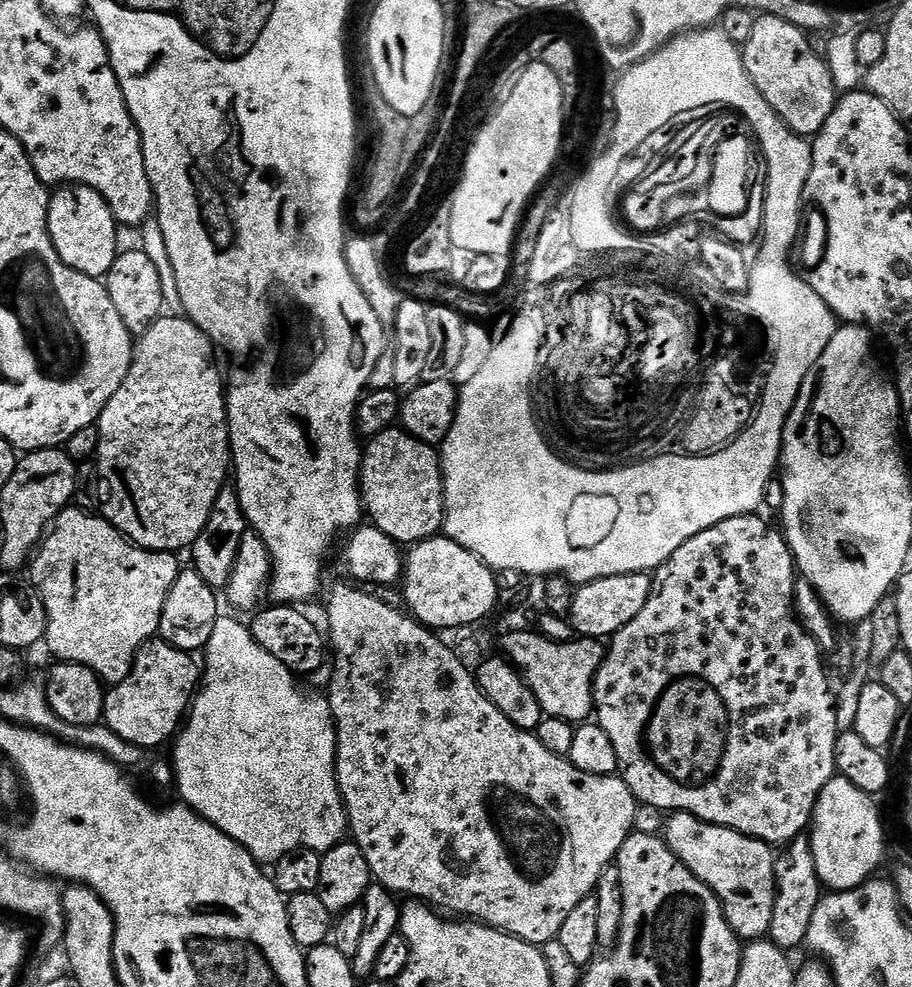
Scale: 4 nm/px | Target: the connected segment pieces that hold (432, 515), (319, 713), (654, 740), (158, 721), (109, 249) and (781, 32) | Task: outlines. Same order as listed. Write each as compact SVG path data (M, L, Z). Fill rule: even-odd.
M400 426L390 427L382 434L371 437L371 439L363 445L362 455L360 457L360 499L364 505L367 519L375 524L378 530L382 530L382 534L386 534L401 546L411 546L423 540L428 540L431 536L437 535L444 527L444 470L440 462L439 451L437 451L433 445L414 438Z
M228 614L221 615L220 620L218 622L214 622L214 634L208 643L206 655L208 655L208 657L205 658L204 664L202 660L202 668L203 671L205 668L208 673L206 673L205 676L203 673L202 680L203 683L205 680L208 685L206 685L205 688L203 685L203 687L199 689L198 695L195 697L194 703L191 705L190 715L187 717L186 723L183 725L182 731L179 735L175 737L174 745L176 744L176 749L173 750L172 756L170 756L170 763L174 769L174 788L177 788L177 790L180 791L179 799L183 801L183 803L187 804L189 808L194 809L199 816L206 818L214 826L218 826L218 830L222 830L222 834L226 834L230 838L234 838L234 842L241 844L241 846L244 847L244 849L246 849L254 859L256 859L256 863L261 866L275 865L276 861L281 860L287 852L294 850L295 848L309 848L310 850L314 850L315 852L321 854L330 851L333 846L341 843L341 841L349 835L350 829L348 826L348 812L344 809L344 799L340 793L340 783L336 780L336 723L334 722L332 711L328 705L327 695L320 694L320 696L315 696L312 692L303 692L303 690L296 685L298 680L293 672L291 672L286 666L282 666L282 662L278 662L278 658L274 658L274 654L269 654L267 650L262 650L262 646L258 646L258 642L254 642L251 627L249 627L245 621L243 624L242 621L235 620L234 617L228 616Z
M753 514L753 515L751 515L751 516L739 516L739 517L738 517L738 518L726 518L726 522L718 522L718 526L710 526L710 530L702 530L702 534L694 534L694 538L690 538L690 539L689 539L689 540L687 540L687 541L686 541L686 542L682 542L682 546L678 546L678 550L674 550L674 554L670 554L670 558L669 558L669 559L668 559L668 561L667 561L667 562L666 562L666 563L665 563L665 564L664 564L664 565L663 565L663 566L661 566L661 567L660 567L660 568L657 568L657 569L655 569L655 572L654 572L654 575L653 575L653 576L652 576L652 577L651 577L651 579L652 579L652 592L651 592L651 593L650 593L650 594L649 594L649 601L648 601L648 602L646 602L646 606L644 606L644 607L643 607L643 609L642 609L642 611L641 611L641 612L639 612L639 614L637 614L637 615L635 615L635 617L634 617L634 618L633 618L633 619L631 619L631 620L630 620L630 622L627 622L627 623L626 623L626 626L625 626L625 627L624 627L624 628L622 628L622 629L618 629L618 631L617 631L617 632L616 632L616 633L614 633L614 634L613 634L613 635L612 635L612 636L611 636L611 637L610 637L610 643L612 643L612 645L611 645L611 644L610 644L610 643L609 643L609 644L608 644L608 645L607 645L607 648L606 648L606 651L605 651L605 654L604 654L604 661L603 661L603 662L602 662L602 666L601 666L601 667L600 667L600 669L599 669L599 670L598 670L598 674L597 674L597 675L596 675L596 681L595 681L595 682L594 682L594 694L593 694L593 695L592 695L592 698L593 698L593 701L594 701L594 716L595 716L595 719L596 719L596 720L597 720L597 721L598 721L598 723L599 723L599 725L600 725L600 728L601 728L601 729L602 729L602 730L606 730L606 734L610 734L610 742L614 742L614 754L618 754L618 762L619 762L619 763L620 763L620 766L619 766L619 771L620 771L620 772L621 772L621 773L622 773L622 775L623 775L623 778L624 778L624 781L625 781L625 782L626 782L626 786L630 786L630 790L631 790L631 791L632 791L632 792L633 792L633 794L634 794L634 795L635 795L635 796L636 796L636 799L637 799L637 801L639 801L639 803L640 803L640 804L641 804L641 805L644 805L644 804L649 804L649 806L650 806L650 807L652 807L652 808L665 808L665 810L666 810L666 811L665 811L665 813L668 813L668 814L671 814L671 813L674 813L674 812L689 812L689 813L690 813L690 814L694 814L694 815L695 815L695 816L697 816L697 817L698 817L698 819L700 819L700 820L705 820L705 822L707 822L707 823L708 823L708 824L717 824L717 825L718 825L718 826L722 826L722 827L723 827L723 828L729 828L729 829L730 829L730 830L734 830L734 831L735 831L735 832L741 832L741 833L742 833L742 834L746 834L746 835L747 835L747 836L752 836L752 837L753 837L753 838L755 838L755 839L756 839L756 840L765 840L765 841L766 841L766 842L767 842L767 844L771 844L771 845L773 845L773 846L783 846L783 845L785 845L785 844L787 844L787 843L788 843L788 841L790 841L790 840L793 840L793 838L794 838L794 837L795 837L795 836L799 836L799 835L801 835L801 833L803 833L803 832L804 832L804 831L805 831L805 829L807 829L807 828L808 828L808 827L809 827L809 825L811 825L811 823L812 823L812 811L814 811L814 809L816 809L816 803L817 803L817 802L818 802L818 798L819 798L819 797L820 797L820 795L821 795L821 794L822 794L822 790L823 790L823 789L824 789L824 787L825 787L825 786L826 786L826 782L830 782L830 781L831 781L831 780L832 780L832 778L833 778L833 776L835 776L835 775L837 775L837 770L836 770L836 755L835 755L835 754L834 754L834 746L835 746L835 745L836 745L836 737L837 737L837 736L839 736L839 735L840 735L840 731L839 731L839 730L838 730L838 725L837 725L837 719L836 719L836 717L835 717L835 708L836 708L836 695L837 695L837 693L836 693L836 692L835 692L835 691L834 691L834 684L833 684L833 686L832 686L832 684L831 684L831 682L830 682L830 681L828 681L828 672L827 672L827 670L826 670L826 669L824 669L824 659L826 659L826 656L825 656L825 653L824 653L824 652L823 652L823 651L822 651L822 649L821 649L821 646L820 646L820 643L818 643L818 641L817 641L817 640L816 640L816 639L815 639L815 638L813 638L813 637L812 637L812 635L810 635L810 633L809 633L809 632L808 632L808 631L807 631L807 630L806 630L806 629L804 629L804 625L803 625L803 623L802 623L802 621L801 621L801 619L800 619L800 617L799 617L799 615L798 615L798 605L797 605L797 603L796 603L796 585L797 585L797 583L798 583L798 569L797 569L797 566L796 566L796 559L794 559L794 557L793 557L793 556L792 556L792 551L791 551L791 550L790 550L790 546L789 546L789 545L788 545L788 542L787 542L787 540L785 540L785 538L784 538L784 534L783 534L783 531L781 531L781 529L780 529L780 528L779 528L779 527L776 527L776 528L771 528L771 526L770 526L770 525L768 525L768 524L767 524L767 522L766 522L766 521L764 521L764 520L763 520L763 518L762 518L762 517L763 517L763 515L760 515L760 514Z
M159 638L143 644L130 674L121 684L107 689L103 723L119 738L147 750L155 750L168 739L169 743L177 735L198 688L198 664L192 660L189 653Z
M85 184L60 186L51 193L48 202L48 233L66 266L87 276L107 277L118 255L116 248L118 225L108 203Z
M757 15L754 31L750 33L750 42L742 46L742 55L750 78L756 83L756 89L764 95L766 102L770 102L772 109L783 118L786 126L800 136L815 138L822 130L822 126L826 126L826 118L830 118L834 110L838 93L834 78L828 69L828 61L810 48L810 39L804 31L777 16Z

